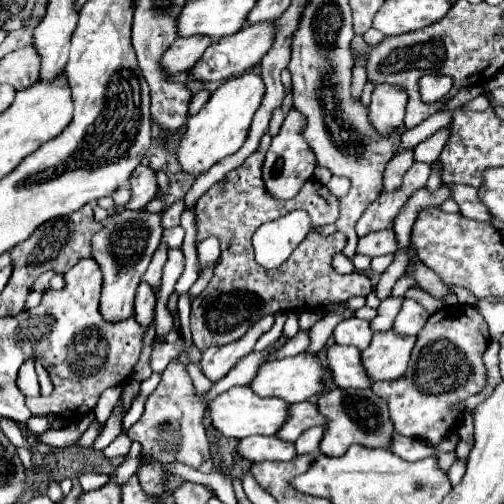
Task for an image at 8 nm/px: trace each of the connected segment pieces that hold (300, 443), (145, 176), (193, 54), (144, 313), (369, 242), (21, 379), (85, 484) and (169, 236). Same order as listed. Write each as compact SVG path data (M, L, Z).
M312 428L312 430L304 432L304 436L300 436L300 440L296 440L298 454L316 454L320 448L322 434L324 434L324 428Z
M140 164L136 168L136 172L132 174L130 190L132 190L132 200L126 206L120 206L120 208L132 208L132 210L144 208L156 196L156 192L158 192L156 170L152 170L150 166Z
M188 36L176 40L176 44L172 44L172 48L164 54L164 70L168 70L170 74L178 74L194 68L194 64L200 60L200 56L206 52L210 44L212 38L208 36Z
M142 282L138 286L136 292L136 302L134 302L134 310L136 310L136 320L144 326L154 324L154 306L156 306L156 290Z
M380 230L380 232L372 232L364 238L360 238L358 242L358 254L366 254L366 256L382 256L382 254L394 254L398 250L398 238L396 232L390 230Z
M32 358L22 364L20 374L18 374L18 386L24 396L38 396L40 394L40 384L38 384L38 376L36 376Z
M84 473L78 476L77 481L84 491L92 491L106 484L109 477L104 474Z
M180 226L166 230L164 236L162 236L162 242L168 244L170 248L180 248L182 240L184 240L184 228L180 228Z

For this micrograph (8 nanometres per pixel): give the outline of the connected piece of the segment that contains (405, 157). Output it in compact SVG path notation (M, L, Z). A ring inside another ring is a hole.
M402 150L388 162L388 168L384 172L384 190L386 192L396 192L402 186L402 176L412 166L412 162L414 162L412 150Z

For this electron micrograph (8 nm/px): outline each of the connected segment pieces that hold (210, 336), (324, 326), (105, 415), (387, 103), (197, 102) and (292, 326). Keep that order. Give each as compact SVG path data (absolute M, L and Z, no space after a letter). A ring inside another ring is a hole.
M264 134L260 148L248 156L248 160L228 172L224 180L214 184L196 204L196 218L198 218L198 242L216 236L220 238L220 260L214 270L214 278L210 280L208 288L192 302L192 314L190 314L190 328L192 338L198 350L210 348L210 346L222 346L240 340L254 320L260 320L262 316L270 316L276 312L290 312L296 310L302 312L304 308L326 308L330 304L346 302L352 296L366 296L372 290L372 282L368 276L352 272L350 276L340 276L332 268L332 256L342 252L346 246L346 236L342 232L334 232L330 236L320 236L314 230L308 234L308 238L292 252L292 256L284 262L286 266L278 270L266 270L254 260L254 248L252 248L252 234L256 228L264 222L276 220L292 210L308 210L312 218L312 226L324 226L334 224L338 220L338 198L328 192L324 184L310 178L304 182L300 192L290 200L280 200L268 194L264 182L262 182L262 164L266 158L266 152L270 148L270 134Z
M328 314L328 316L324 316L322 320L318 320L312 328L310 328L310 348L306 350L306 352L318 352L320 348L324 348L326 346L326 342L328 342L328 338L330 338L330 334L332 334L332 330L336 328L336 324L340 322L342 318L338 316L338 314Z
M120 386L108 388L107 390L105 390L101 394L98 403L93 410L96 419L100 421L102 425L104 425L108 420L109 416L112 413L112 410L114 409L119 399L119 396L121 394L121 391L119 389L121 389L122 391L122 388ZM113 389L118 389L118 390L113 390Z
M378 84L372 92L370 120L380 134L392 132L404 122L408 94L396 84Z
M200 90L200 92L196 92L194 96L192 96L192 100L190 100L190 108L188 108L188 114L192 116L192 114L196 114L206 102L208 102L208 98L210 98L210 92L208 90Z
M290 312L288 314L288 320L286 320L286 324L284 324L284 338L288 340L288 338L292 338L292 336L296 336L296 332L298 332L298 312Z

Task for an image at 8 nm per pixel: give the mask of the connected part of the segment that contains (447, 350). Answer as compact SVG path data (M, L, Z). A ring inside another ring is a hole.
M456 304L434 312L418 334L406 374L396 380L374 382L372 386L376 394L388 400L396 432L410 438L422 438L436 446L456 430L462 416L456 406L478 394L486 384L488 376L482 356L488 342L488 324L474 306Z

